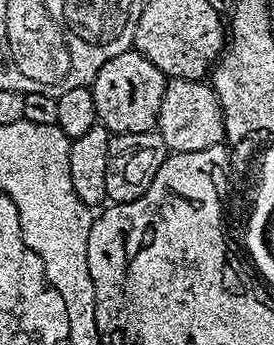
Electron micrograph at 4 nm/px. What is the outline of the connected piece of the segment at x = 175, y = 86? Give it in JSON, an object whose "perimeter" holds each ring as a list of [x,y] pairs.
{"perimeter":[[[168,78],[165,97],[161,97],[159,136],[165,141],[168,152],[197,153],[197,149],[218,147],[224,142],[223,110],[215,88],[210,82],[198,79]]]}

